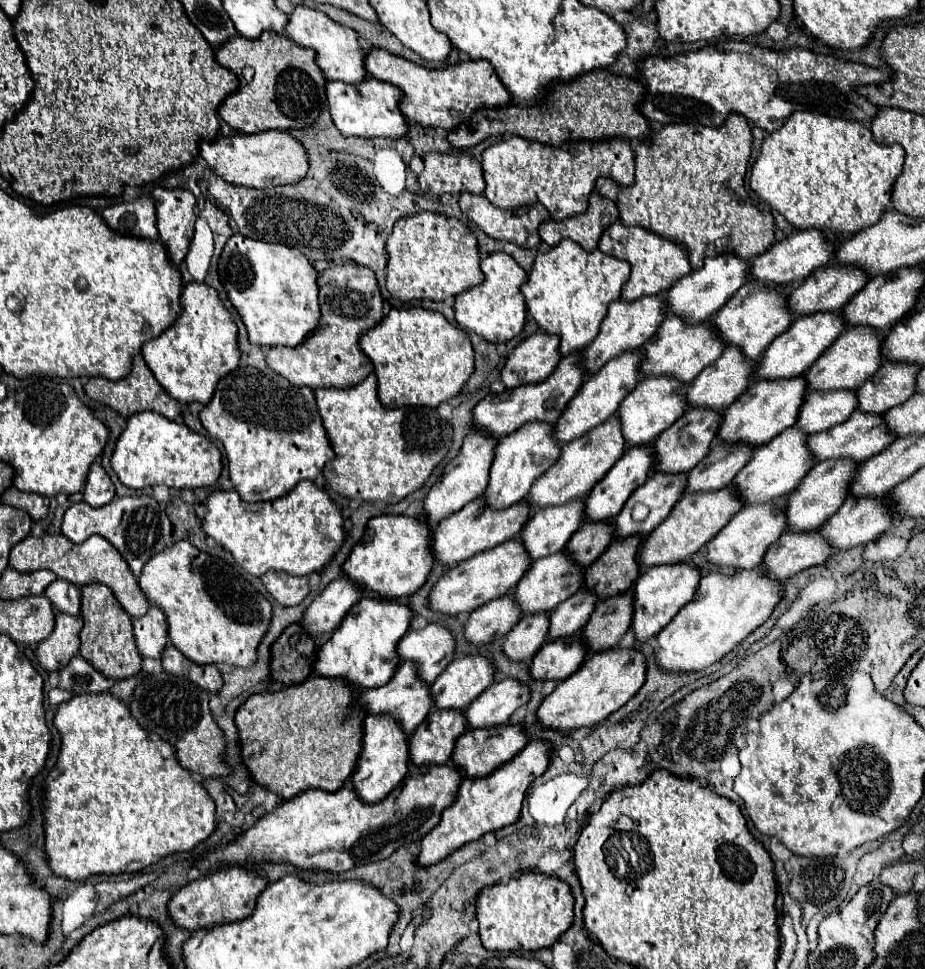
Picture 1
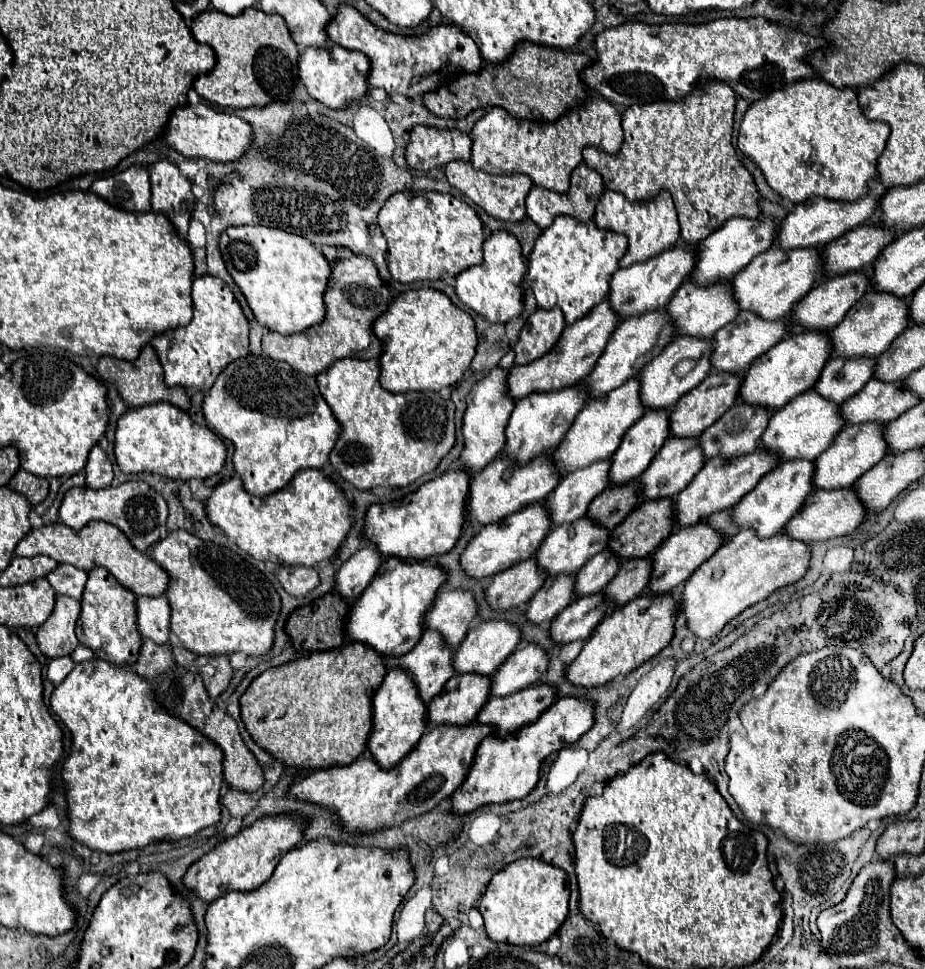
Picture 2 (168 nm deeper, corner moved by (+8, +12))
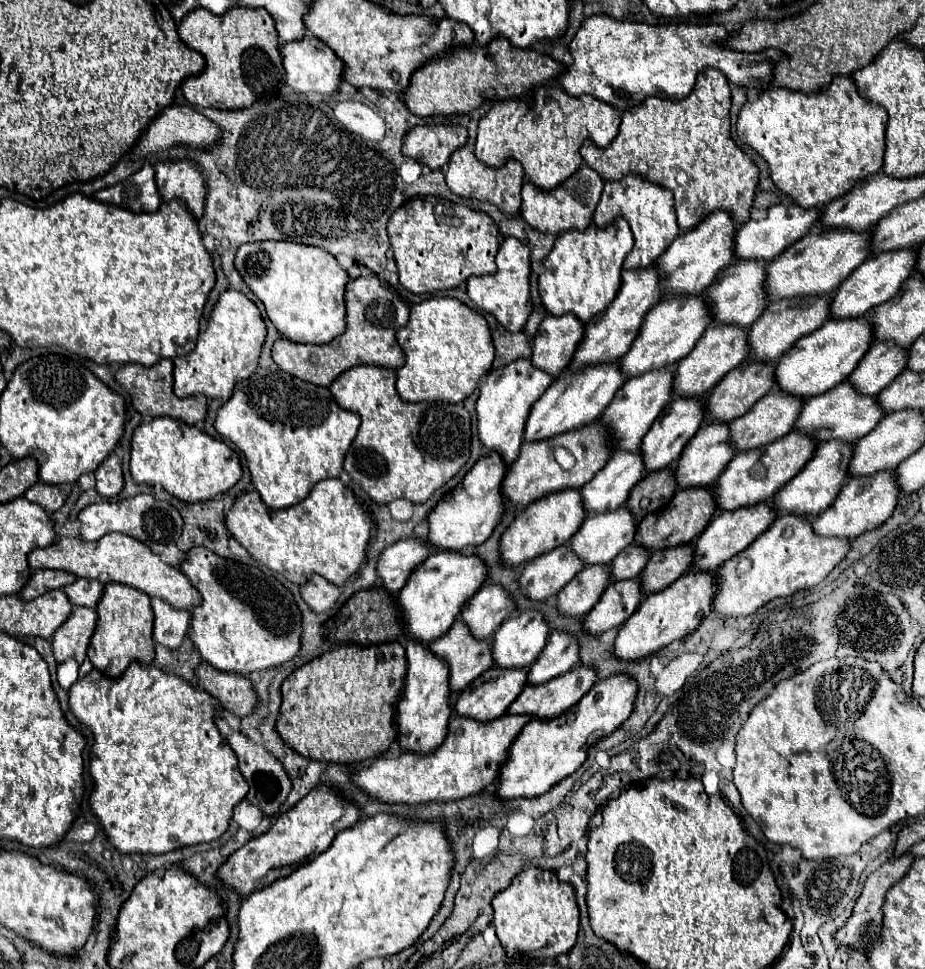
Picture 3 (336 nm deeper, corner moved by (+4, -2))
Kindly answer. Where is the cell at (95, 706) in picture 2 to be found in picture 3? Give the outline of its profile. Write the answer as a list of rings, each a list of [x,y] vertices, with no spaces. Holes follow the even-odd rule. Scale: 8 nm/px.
[[[133,660],[129,664],[129,668],[125,670],[125,674],[121,674],[119,678],[111,678],[99,670],[91,670],[85,678],[77,680],[69,688],[69,706],[71,706],[73,714],[83,724],[87,724],[95,736],[95,744],[91,748],[93,750],[91,776],[95,780],[95,788],[91,794],[91,808],[93,808],[95,816],[99,818],[99,822],[101,822],[103,830],[107,832],[115,850],[119,850],[121,854],[165,854],[165,852],[171,852],[171,850],[177,850],[183,846],[217,840],[227,830],[229,820],[233,816],[233,808],[247,796],[249,784],[243,778],[243,774],[239,772],[235,752],[231,750],[231,746],[225,742],[225,738],[217,730],[215,718],[221,712],[221,704],[217,698],[213,698],[211,694],[207,694],[203,690],[193,688],[189,682],[185,682],[181,676],[175,676],[173,672],[165,672],[155,664],[139,664],[137,660]]]

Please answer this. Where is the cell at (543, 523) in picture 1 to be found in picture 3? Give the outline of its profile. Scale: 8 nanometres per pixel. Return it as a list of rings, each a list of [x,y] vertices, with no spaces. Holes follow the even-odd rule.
[[[613,452],[611,460],[607,462],[607,466],[603,466],[593,480],[589,480],[583,488],[581,488],[581,496],[583,496],[583,506],[587,512],[611,512],[615,508],[621,508],[627,504],[629,492],[633,490],[633,486],[647,474],[645,462],[641,452]]]

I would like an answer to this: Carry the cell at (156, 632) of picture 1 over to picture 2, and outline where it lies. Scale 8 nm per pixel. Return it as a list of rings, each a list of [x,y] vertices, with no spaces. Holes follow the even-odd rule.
[[[167,596],[137,598],[137,628],[143,638],[153,640],[155,644],[165,644],[169,640],[169,602]]]

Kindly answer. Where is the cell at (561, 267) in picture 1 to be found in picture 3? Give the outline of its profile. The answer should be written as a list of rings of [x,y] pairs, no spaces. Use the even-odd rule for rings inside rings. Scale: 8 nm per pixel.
[[[623,216],[613,218],[605,228],[589,224],[585,230],[563,232],[545,258],[545,268],[539,276],[539,294],[547,312],[553,316],[571,312],[581,322],[589,322],[593,316],[601,314],[619,292],[623,260],[631,248],[633,234]]]

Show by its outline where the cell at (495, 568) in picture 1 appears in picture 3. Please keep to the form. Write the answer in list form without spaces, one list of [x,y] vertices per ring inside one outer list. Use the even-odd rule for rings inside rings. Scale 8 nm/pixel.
[[[567,488],[563,492],[553,492],[549,496],[543,496],[535,502],[531,502],[507,528],[507,532],[501,536],[501,556],[505,564],[519,566],[527,560],[533,560],[535,556],[541,556],[561,544],[567,544],[583,520],[587,518],[587,512],[583,508],[583,500],[579,496],[577,488]]]

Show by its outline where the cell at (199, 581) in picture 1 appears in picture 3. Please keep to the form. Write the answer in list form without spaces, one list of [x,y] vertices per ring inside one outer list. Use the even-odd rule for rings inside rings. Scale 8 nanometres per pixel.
[[[197,546],[187,552],[187,560],[179,566],[181,572],[191,580],[191,584],[201,592],[203,602],[199,608],[193,608],[191,614],[191,638],[201,652],[201,658],[223,672],[235,672],[249,676],[273,666],[289,662],[301,650],[301,612],[293,600],[293,594],[271,574],[263,572],[257,566],[249,566],[237,560],[221,558],[209,548]]]

